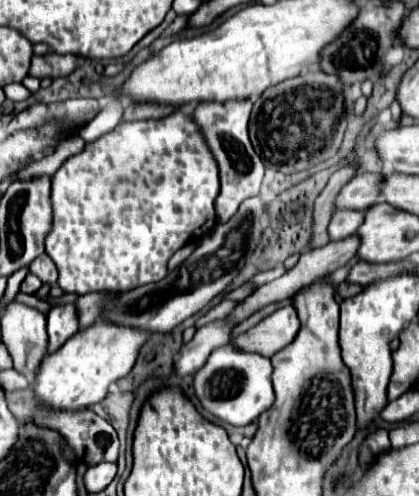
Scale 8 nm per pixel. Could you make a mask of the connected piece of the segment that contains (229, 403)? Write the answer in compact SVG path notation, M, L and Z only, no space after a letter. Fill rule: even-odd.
M225 344L221 348L215 348L205 366L197 370L193 378L195 396L207 412L221 418L223 422L233 426L247 426L257 420L259 414L263 414L275 400L271 372L273 368L269 358L253 352L243 352L233 344Z

